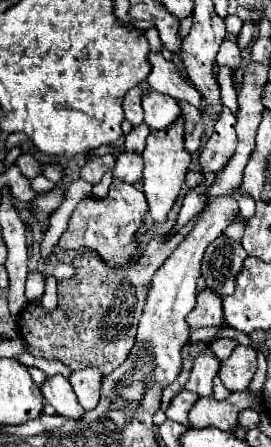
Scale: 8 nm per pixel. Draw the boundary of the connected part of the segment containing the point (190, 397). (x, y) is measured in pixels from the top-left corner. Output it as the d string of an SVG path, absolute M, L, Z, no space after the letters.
M180 390L174 400L170 402L170 408L166 410L166 416L174 422L180 422L184 426L188 426L188 412L192 408L192 404L198 400L198 394L190 394L188 390Z

